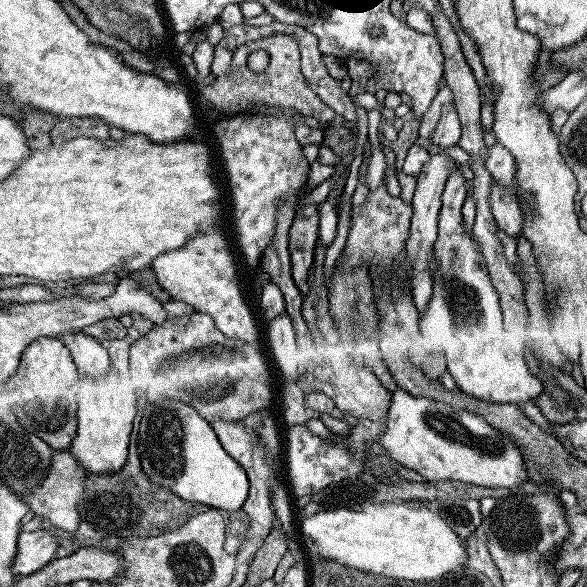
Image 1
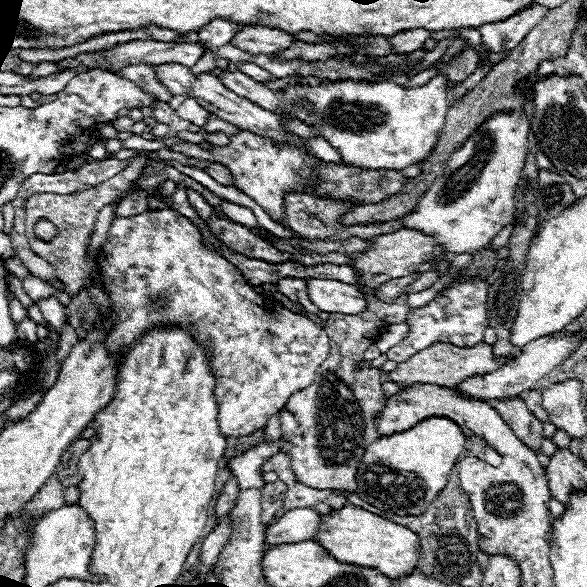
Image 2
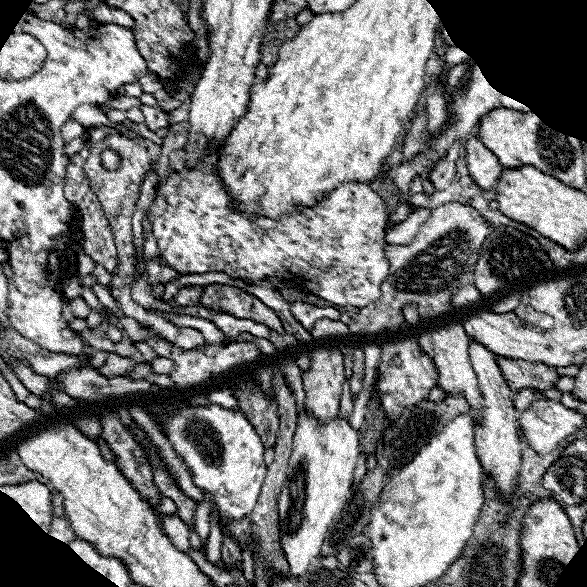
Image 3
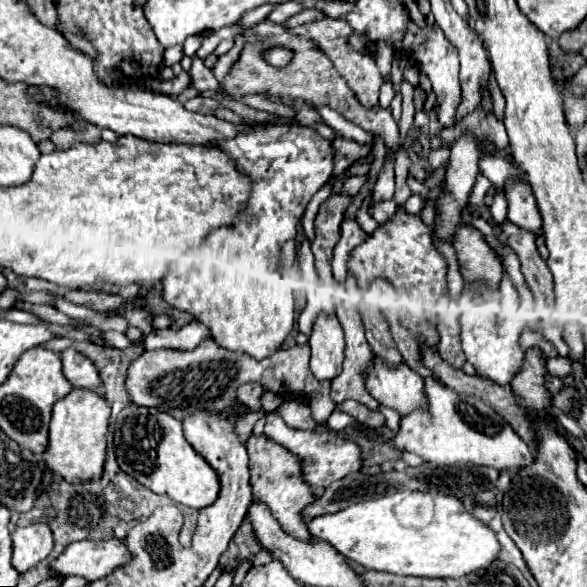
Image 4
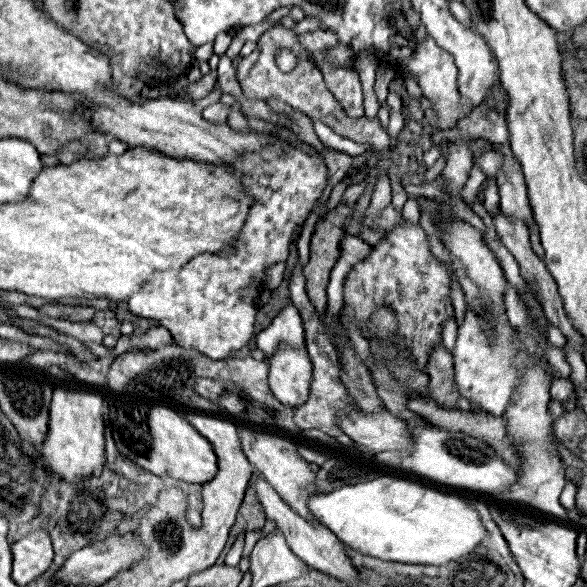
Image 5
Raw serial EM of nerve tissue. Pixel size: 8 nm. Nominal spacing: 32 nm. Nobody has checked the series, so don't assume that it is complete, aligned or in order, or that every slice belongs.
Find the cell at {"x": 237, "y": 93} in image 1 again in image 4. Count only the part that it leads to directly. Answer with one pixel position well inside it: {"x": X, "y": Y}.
{"x": 309, "y": 79}

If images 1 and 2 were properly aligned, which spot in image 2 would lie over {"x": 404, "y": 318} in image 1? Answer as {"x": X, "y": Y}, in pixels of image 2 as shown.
{"x": 335, "y": 176}

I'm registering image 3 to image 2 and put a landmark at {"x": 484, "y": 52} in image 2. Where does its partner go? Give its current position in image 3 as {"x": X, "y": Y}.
{"x": 237, "y": 577}

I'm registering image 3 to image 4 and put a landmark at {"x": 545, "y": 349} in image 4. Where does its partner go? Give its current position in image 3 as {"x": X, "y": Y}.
{"x": 204, "y": 521}

